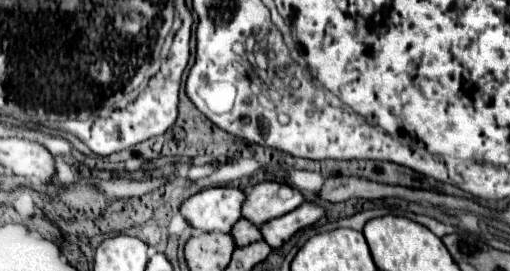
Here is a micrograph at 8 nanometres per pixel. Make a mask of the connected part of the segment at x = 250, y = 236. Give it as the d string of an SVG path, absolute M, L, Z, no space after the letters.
M240 218L236 222L236 226L232 228L230 232L236 240L236 246L242 248L242 246L248 246L252 242L258 242L260 240L260 228L256 228L252 222L248 222L246 218Z

